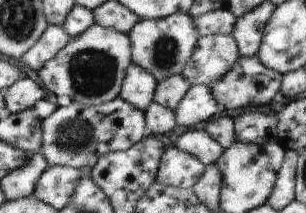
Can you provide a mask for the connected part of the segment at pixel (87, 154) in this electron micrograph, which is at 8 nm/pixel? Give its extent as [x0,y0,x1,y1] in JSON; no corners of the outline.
[43,97,149,169]

